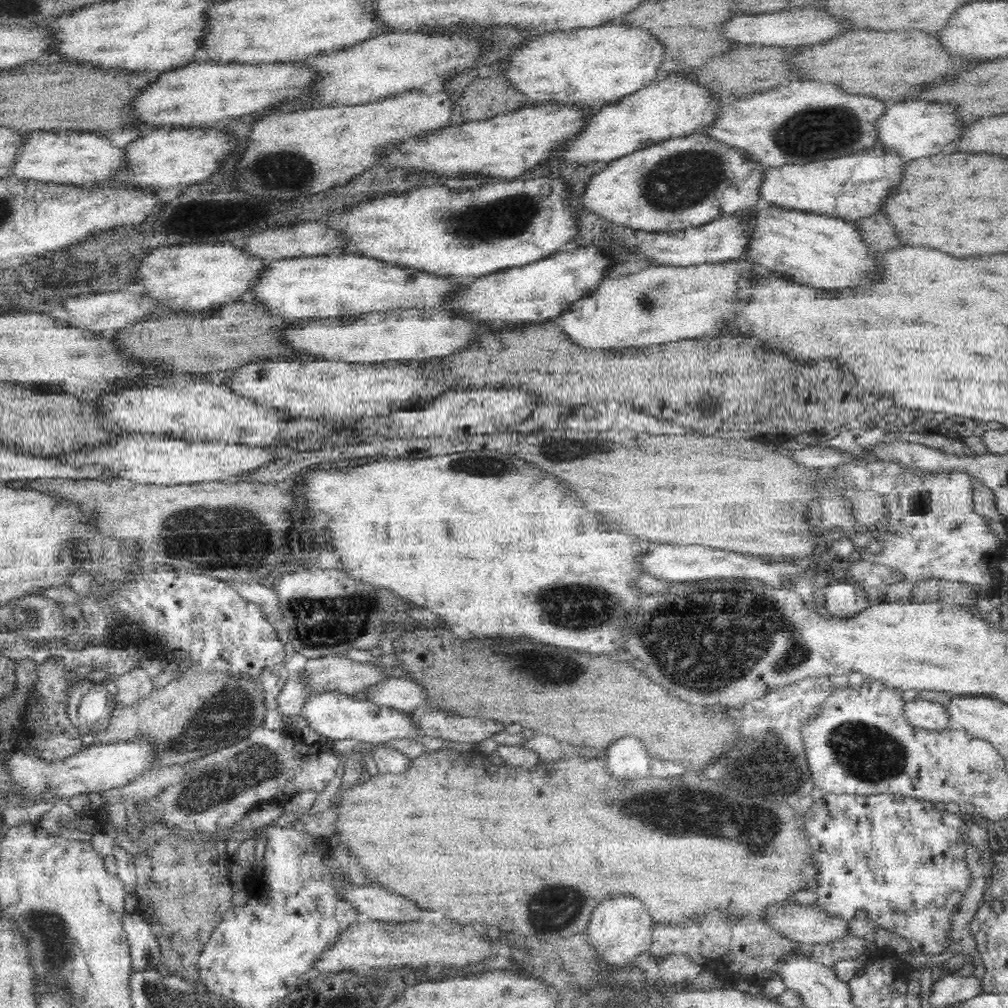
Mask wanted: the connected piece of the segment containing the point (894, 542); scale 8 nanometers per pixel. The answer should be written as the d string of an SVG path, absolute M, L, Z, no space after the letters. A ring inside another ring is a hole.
M855 458L852 464L836 467L840 467L844 476L848 475L854 483L856 479L868 482L869 489L852 492L852 500L856 500L852 516L848 516L848 509L844 508L843 496L837 492L828 495L825 491L820 500L820 522L824 524L824 530L834 530L834 526L848 530L843 534L852 540L862 560L896 568L906 575L906 580L914 582L942 579L970 583L976 585L982 595L988 592L986 587L996 584L994 580L1001 578L998 563L1004 549L992 534L987 520L974 512L974 478L967 472L952 470L948 474L927 474L897 462L858 462ZM872 540L882 544L878 552L868 552Z

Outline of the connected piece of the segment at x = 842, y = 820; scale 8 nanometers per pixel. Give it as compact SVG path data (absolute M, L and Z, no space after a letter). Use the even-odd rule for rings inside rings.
M826 793L822 798L816 799L813 805L809 807L805 813L804 819L807 820L806 828L808 831L808 839L814 856L820 865L820 876L818 886L813 891L818 895L818 900L814 906L818 906L824 911L828 911L830 915L838 916L844 920L854 919L857 910L866 910L868 918L872 921L875 928L884 928L888 931L897 933L906 941L911 942L911 952L921 954L942 954L948 944L950 944L950 936L948 932L952 932L952 924L954 924L954 916L960 914L958 906L962 906L962 900L966 896L966 892L972 886L972 872L966 864L966 848L968 841L965 831L954 826L948 826L942 819L944 813L934 808L932 801L915 799L908 796L896 795L888 793L887 795L856 795L851 793Z

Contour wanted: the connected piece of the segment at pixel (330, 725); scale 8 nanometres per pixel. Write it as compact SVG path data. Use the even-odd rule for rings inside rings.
M318 692L310 696L304 704L304 717L309 721L309 727L313 728L320 736L328 740L354 739L355 742L366 742L374 746L389 744L389 740L420 740L424 736L424 730L419 722L415 721L412 714L401 712L388 705L374 703L360 695L347 695L344 693Z

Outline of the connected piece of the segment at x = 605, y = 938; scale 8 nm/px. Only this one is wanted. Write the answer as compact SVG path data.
M630 895L612 896L598 904L592 912L592 920L588 922L587 939L596 951L604 955L604 959L614 966L627 966L636 962L638 956L650 952L652 948L652 928L655 920L646 903L638 897Z

